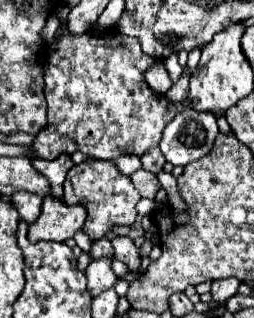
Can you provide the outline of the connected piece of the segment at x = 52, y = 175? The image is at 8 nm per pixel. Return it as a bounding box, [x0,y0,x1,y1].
[33,154,73,198]

